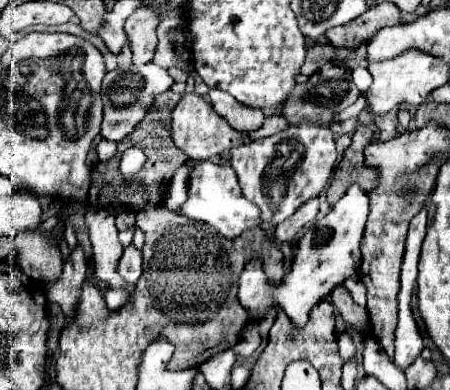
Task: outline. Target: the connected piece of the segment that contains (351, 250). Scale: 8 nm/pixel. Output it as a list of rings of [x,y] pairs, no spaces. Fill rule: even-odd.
[[[352,185],[346,191],[346,195],[330,209],[330,213],[322,221],[316,221],[316,225],[310,227],[306,235],[298,241],[292,261],[292,271],[284,273],[280,283],[276,285],[272,285],[272,281],[264,273],[262,259],[252,257],[240,275],[240,289],[238,289],[238,299],[244,305],[244,309],[248,309],[252,321],[266,319],[270,307],[274,307],[274,309],[282,309],[292,321],[292,325],[302,329],[308,323],[312,307],[324,301],[336,285],[342,285],[348,277],[358,273],[360,237],[364,233],[368,213],[370,213],[368,195],[358,185]],[[322,227],[328,229],[326,237],[320,231]]]

